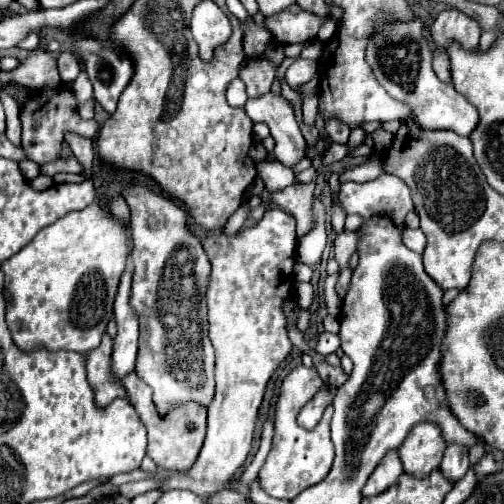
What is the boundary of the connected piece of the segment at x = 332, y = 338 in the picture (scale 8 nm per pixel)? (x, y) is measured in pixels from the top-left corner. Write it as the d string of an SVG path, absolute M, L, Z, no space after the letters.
M323 332L317 340L317 346L315 346L315 352L321 354L321 356L327 356L331 352L337 352L337 348L341 346L341 338L339 334L331 334L331 332Z

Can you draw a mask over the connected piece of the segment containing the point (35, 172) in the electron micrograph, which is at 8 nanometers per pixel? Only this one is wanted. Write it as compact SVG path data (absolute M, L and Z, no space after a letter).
M24 159L19 162L19 167L23 176L28 181L33 180L40 175L40 166L29 159Z

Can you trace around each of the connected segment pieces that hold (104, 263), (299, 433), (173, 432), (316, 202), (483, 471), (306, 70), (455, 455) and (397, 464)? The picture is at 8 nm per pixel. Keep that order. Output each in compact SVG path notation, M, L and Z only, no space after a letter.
M93 202L85 210L65 214L65 218L41 230L23 250L19 250L15 256L5 260L1 264L1 270L5 274L5 284L7 284L5 318L15 346L23 352L45 348L49 352L73 350L81 354L97 348L113 312L113 300L119 286L119 276L125 268L127 254L129 254L129 242L131 242L129 230L123 224L119 224L113 216L109 216L99 204Z
M295 366L283 380L277 406L275 406L275 434L273 434L273 446L267 456L267 462L263 464L259 472L261 488L281 500L293 500L299 492L303 492L309 486L319 484L331 470L335 457L334 445L329 438L329 422L333 416L333 406L327 406L323 412L321 422L313 430L305 430L297 424L299 410L323 388L323 380L317 372L317 368L307 366Z
M131 372L123 382L123 388L127 392L127 400L131 402L131 406L135 408L137 414L141 414L141 422L147 428L149 434L149 446L147 446L147 456L151 460L155 460L155 464L159 468L165 470L189 470L201 450L203 438L205 438L205 426L207 426L207 408L197 404L197 402L185 402L181 406L175 406L173 410L169 410L169 414L161 416L157 414L157 406L151 400L151 390L149 386L145 386L135 372Z
M313 198L313 228L298 238L296 256L297 260L306 265L312 266L320 261L325 242L327 242L327 232L325 232L325 206L319 198Z
M485 454L481 460L479 460L479 464L475 466L475 472L477 472L477 476L481 476L481 478L485 478L485 476L491 476L491 474L497 474L497 464L493 462L493 458L491 458L491 454Z
M298 57L287 69L285 79L291 88L297 88L305 82L309 82L319 73L319 64L317 61L302 59Z
M455 444L447 446L439 470L441 470L441 474L445 474L445 478L449 478L449 482L455 484L455 482L461 480L461 478L465 476L465 472L469 470L471 464L469 464L467 452L469 452L469 450L463 448L463 446L455 446Z
M389 452L381 464L377 466L377 470L369 476L369 482L365 484L365 490L363 490L363 496L377 496L385 490L389 490L397 478L401 476L403 468L401 468L401 460L397 456L397 452Z

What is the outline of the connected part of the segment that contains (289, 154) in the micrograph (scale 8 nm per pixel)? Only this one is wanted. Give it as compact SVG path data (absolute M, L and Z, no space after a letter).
M269 92L259 98L249 98L245 110L253 122L269 124L271 136L275 138L273 154L277 160L281 160L285 166L295 166L305 156L305 138L289 102L283 96Z

